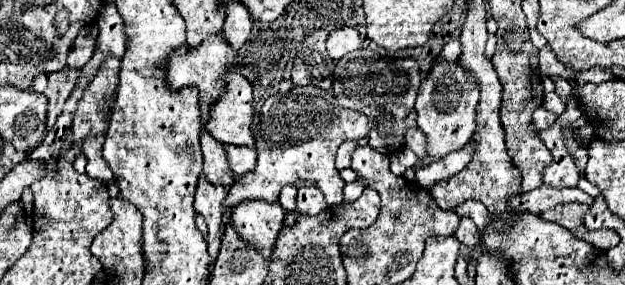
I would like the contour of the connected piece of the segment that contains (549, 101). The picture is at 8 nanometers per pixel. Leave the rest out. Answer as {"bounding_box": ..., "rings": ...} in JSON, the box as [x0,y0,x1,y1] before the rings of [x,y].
{"bounding_box":[543,91,565,115],"rings":[[[555,91],[545,95],[545,103],[543,103],[543,107],[549,109],[549,111],[553,111],[555,115],[561,115],[561,113],[565,111],[565,103],[563,103],[563,99],[561,99]]]}

